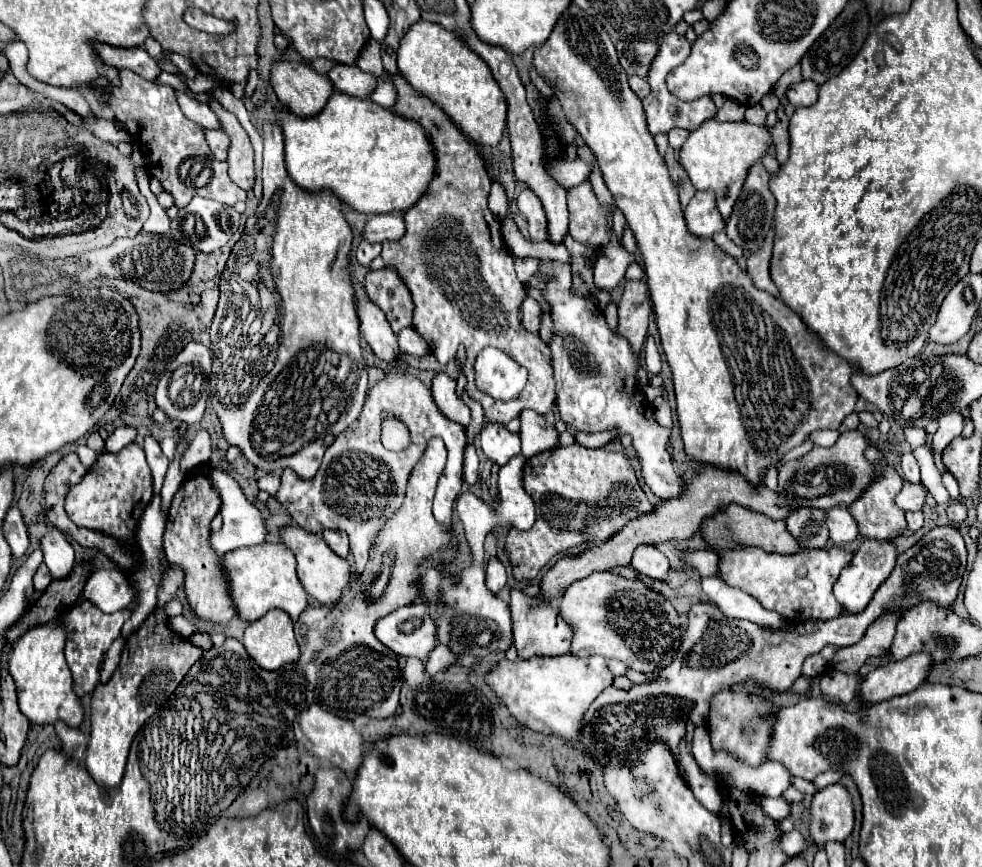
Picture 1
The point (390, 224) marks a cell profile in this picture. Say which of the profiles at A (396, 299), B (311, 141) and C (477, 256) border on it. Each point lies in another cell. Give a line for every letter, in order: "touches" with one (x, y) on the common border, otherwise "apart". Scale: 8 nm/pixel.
A: apart
B: touches (386, 212)
C: touches (403, 235)

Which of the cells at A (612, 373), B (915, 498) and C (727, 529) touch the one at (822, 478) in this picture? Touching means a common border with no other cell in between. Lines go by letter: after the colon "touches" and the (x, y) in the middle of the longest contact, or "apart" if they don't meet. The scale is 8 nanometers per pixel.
A: touches (679, 495)
B: apart
C: touches (754, 510)

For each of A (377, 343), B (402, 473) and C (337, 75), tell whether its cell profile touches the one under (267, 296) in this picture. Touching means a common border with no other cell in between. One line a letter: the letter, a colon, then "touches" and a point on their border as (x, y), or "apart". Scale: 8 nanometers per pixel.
A: touches (358, 317)
B: touches (327, 447)
C: apart

